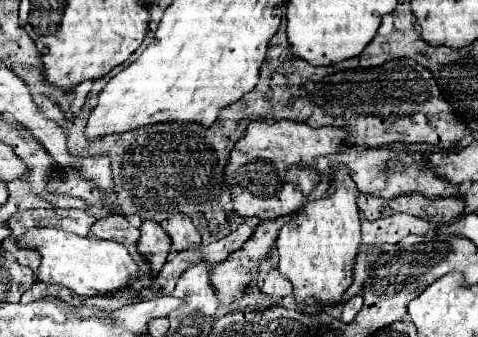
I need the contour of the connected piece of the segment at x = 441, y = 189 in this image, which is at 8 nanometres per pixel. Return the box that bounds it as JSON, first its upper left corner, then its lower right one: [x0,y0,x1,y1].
[225,121,457,221]

